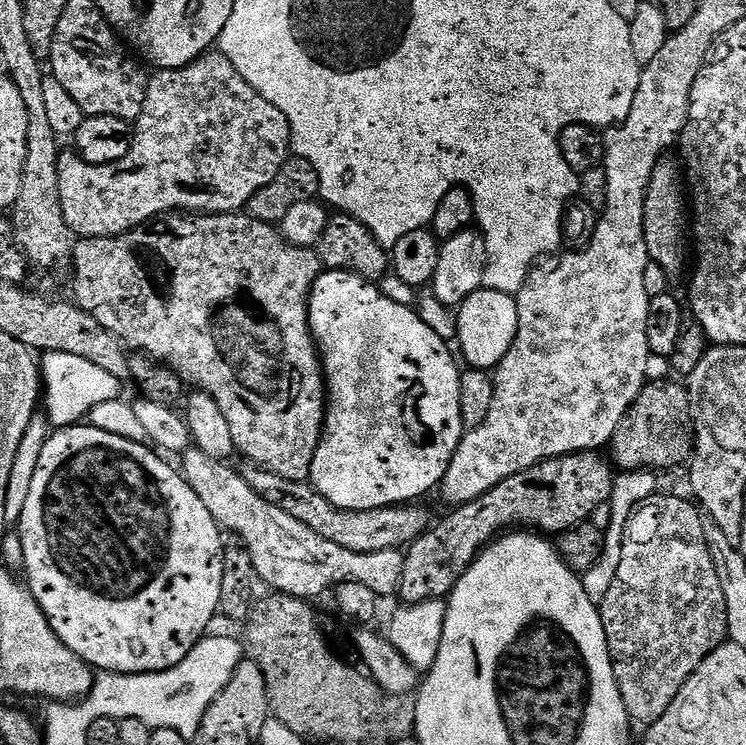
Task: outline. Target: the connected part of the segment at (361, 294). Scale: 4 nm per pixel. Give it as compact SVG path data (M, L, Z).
M324 270L324 271L321 271L321 274L320 274L320 277L318 277L318 279L317 279L317 280L316 280L316 281L315 281L315 282L314 282L314 286L313 286L313 287L312 287L312 292L311 292L311 293L310 293L310 294L309 294L309 296L308 296L308 325L310 325L310 327L311 327L311 328L312 328L312 335L313 335L313 337L314 337L314 339L315 339L315 341L316 341L316 347L317 347L317 349L318 349L318 351L319 351L319 353L320 353L320 359L321 359L321 361L322 361L322 367L323 367L323 369L324 369L324 378L325 378L325 381L326 381L326 411L325 411L325 414L324 414L324 435L323 435L323 437L322 437L322 439L320 439L320 441L319 441L319 442L318 442L318 450L317 450L317 451L316 451L316 453L315 453L315 454L314 454L314 462L313 462L313 463L312 463L312 474L311 474L311 477L310 477L310 482L311 482L311 483L312 483L312 484L313 484L313 485L314 485L314 487L316 487L316 489L317 489L317 490L318 490L318 491L320 491L320 492L321 492L321 494L323 494L323 495L324 495L324 496L325 496L325 498L327 498L327 499L328 499L328 500L329 500L329 501L330 501L330 502L334 502L334 506L335 506L335 507L336 507L336 508L345 508L345 509L346 509L346 510L354 510L354 511L355 511L355 512L357 512L357 511L358 511L358 510L370 510L370 509L371 509L371 508L390 508L390 507L393 507L393 506L404 506L404 505L407 505L407 504L408 504L408 503L409 503L409 502L416 502L416 501L419 501L419 500L420 500L420 499L421 499L421 498L420 498L420 497L419 497L419 496L424 496L424 495L426 495L426 494L427 494L427 492L428 492L428 491L430 491L430 490L431 490L431 488L432 488L432 487L433 487L433 488L432 488L432 491L433 491L433 489L435 489L435 488L436 488L436 487L437 487L437 485L439 485L439 484L440 484L440 483L441 483L441 481L443 481L443 478L444 478L444 475L445 475L445 474L446 474L446 470L447 470L447 469L448 469L448 463L450 463L450 461L451 461L451 460L452 460L452 455L453 455L453 454L454 454L454 453L455 453L455 452L456 452L456 447L457 447L457 446L459 446L459 444L460 444L460 440L461 440L461 439L462 439L462 438L463 438L463 437L464 437L464 433L465 433L465 431L466 431L466 429L465 429L465 426L464 426L464 423L463 423L463 422L462 422L462 410L461 410L461 409L460 409L460 373L461 373L461 371L462 371L462 368L461 368L461 365L460 365L460 364L459 364L459 363L458 363L458 360L457 360L457 357L456 357L456 356L455 356L455 355L454 355L454 352L453 352L453 356L454 356L454 357L452 357L452 352L451 352L451 350L450 350L450 349L448 349L448 344L447 344L447 342L446 342L446 341L444 341L444 340L443 340L443 338L442 338L442 337L440 337L440 336L439 336L439 334L438 334L438 333L436 333L436 332L435 332L435 330L434 330L434 329L432 329L432 328L431 328L431 326L430 326L430 325L428 325L428 324L427 324L427 322L426 322L426 321L424 321L424 320L423 320L423 318L422 318L422 317L420 317L420 316L419 316L419 314L418 314L418 313L416 313L416 310L413 310L413 309L412 309L412 308L407 308L407 307L406 307L406 306L398 306L398 302L394 302L394 301L393 301L393 300L391 300L391 299L390 299L390 298L386 298L386 294L385 294L385 293L384 293L384 292L381 292L381 291L380 291L380 289L379 289L379 287L377 287L377 285L376 285L376 284L375 284L375 283L373 283L373 281L371 281L371 280L363 280L363 278L362 278L362 277L361 277L361 276L355 276L355 275L354 275L354 273L352 273L352 272L333 272L333 271L331 271L331 270Z

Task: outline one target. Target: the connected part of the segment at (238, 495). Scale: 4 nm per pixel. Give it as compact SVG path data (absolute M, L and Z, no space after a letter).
M198 447L187 448L182 453L184 480L202 498L202 506L210 510L214 522L225 533L233 532L254 558L254 570L261 581L269 584L269 589L286 596L313 598L324 591L335 589L342 582L362 582L362 586L374 590L381 598L395 597L400 590L404 574L405 553L400 550L378 550L374 554L358 554L346 550L327 538L314 534L310 526L302 526L298 518L290 518L286 510L266 502L240 477L239 471L231 463L210 458Z

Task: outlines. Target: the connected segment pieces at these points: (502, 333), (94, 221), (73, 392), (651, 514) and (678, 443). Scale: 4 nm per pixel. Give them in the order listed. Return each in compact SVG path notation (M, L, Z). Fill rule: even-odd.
M479 288L459 305L456 316L456 332L460 335L460 352L468 368L495 369L506 358L518 330L518 306L515 296L502 294L498 288Z
M209 50L204 55L199 56L192 64L187 64L181 68L162 68L151 73L148 82L148 102L144 106L142 125L144 132L137 131L132 137L132 149L126 158L122 158L113 164L91 164L86 162L75 151L61 151L58 162L58 190L62 198L62 214L70 226L73 234L80 238L106 238L107 236L121 236L122 233L138 228L142 224L147 224L150 220L155 220L157 216L163 216L169 212L186 212L189 214L215 214L217 212L239 212L247 209L250 198L258 194L274 178L278 178L278 170L282 170L284 163L290 159L292 152L292 141L294 139L290 130L290 122L274 102L266 102L238 70L234 70L234 62L226 58L219 50Z
M46 352L42 356L42 404L46 409L49 425L57 429L70 428L81 423L94 410L94 406L102 406L102 402L121 399L122 382L114 378L102 366L94 366L94 362L86 362L86 358L78 358L74 354Z
M655 494L637 505L635 512L626 522L624 545L622 546L622 562L619 563L618 574L614 577L614 584L610 587L609 593L598 604L602 626L606 630L606 642L610 650L610 658L614 666L614 678L618 682L622 702L628 711L628 719L637 725L641 724L641 726L647 726L658 718L662 718L662 714L666 714L666 710L670 710L670 702L674 702L674 698L678 698L678 690L682 690L686 678L690 678L690 674L694 674L697 666L717 646L728 640L726 594L722 594L722 582L718 582L718 570L714 570L714 558L710 554L710 546L706 542L706 534L704 533L706 520L701 509L691 499L688 500L683 500L680 496Z
M665 378L645 383L644 389L622 418L610 445L611 459L617 469L630 472L640 469L659 470L687 465L694 451L694 429L690 398L683 383L671 384Z

